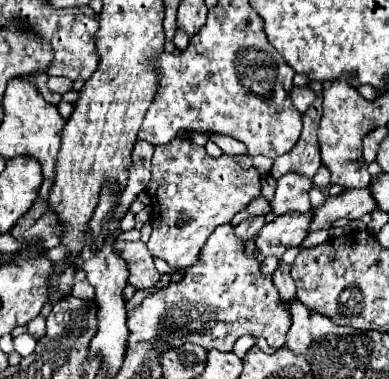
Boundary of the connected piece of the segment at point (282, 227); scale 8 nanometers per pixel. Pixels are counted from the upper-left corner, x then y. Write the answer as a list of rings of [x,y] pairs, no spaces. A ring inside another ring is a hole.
[[[290,212],[290,214],[278,216],[274,222],[268,222],[260,230],[256,238],[256,248],[260,250],[262,256],[282,258],[282,254],[288,248],[300,246],[304,238],[310,234],[308,220],[312,220],[312,212],[306,212],[306,214]]]

